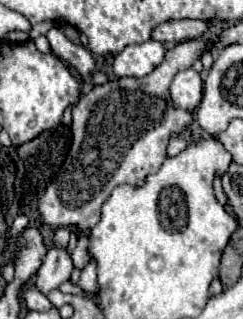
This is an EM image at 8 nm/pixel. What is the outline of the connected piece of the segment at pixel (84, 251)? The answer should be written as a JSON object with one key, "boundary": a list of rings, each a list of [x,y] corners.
{"boundary":[[[90,235],[80,238],[78,248],[72,252],[72,262],[74,262],[74,268],[78,268],[78,270],[84,270],[84,268],[86,268],[86,264],[88,264],[91,260],[89,254],[90,238]]]}

